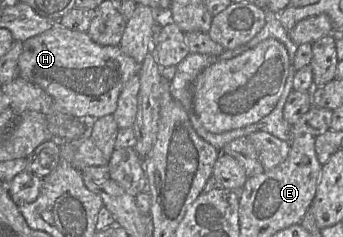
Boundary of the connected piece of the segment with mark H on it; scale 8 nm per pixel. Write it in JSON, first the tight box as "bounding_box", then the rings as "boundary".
{"bounding_box":[18,21,140,121],"boundary":[[[59,21],[47,31],[23,41],[18,60],[19,76],[43,89],[53,99],[56,110],[85,121],[113,115],[124,85],[138,74],[139,68],[140,64],[123,53],[119,46],[97,44],[87,32],[65,28]]]}

